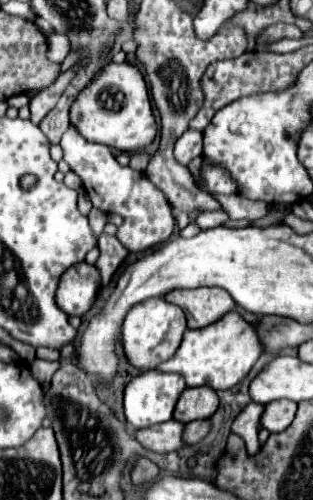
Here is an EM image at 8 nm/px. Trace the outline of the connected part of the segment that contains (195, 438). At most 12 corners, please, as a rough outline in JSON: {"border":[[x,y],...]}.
{"border":[[210,419],[186,425],[188,445],[200,443],[212,429]]}

